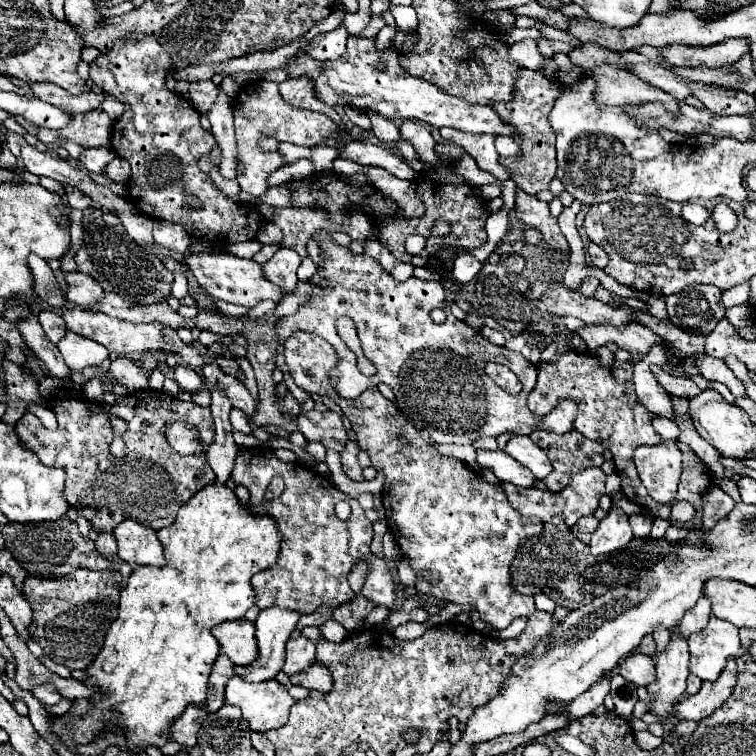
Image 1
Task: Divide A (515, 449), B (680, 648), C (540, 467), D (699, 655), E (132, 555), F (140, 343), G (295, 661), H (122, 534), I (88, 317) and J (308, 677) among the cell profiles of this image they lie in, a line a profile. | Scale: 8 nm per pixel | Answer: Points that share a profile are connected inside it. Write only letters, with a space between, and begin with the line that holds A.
A C
B
D
E H
F I
G
J

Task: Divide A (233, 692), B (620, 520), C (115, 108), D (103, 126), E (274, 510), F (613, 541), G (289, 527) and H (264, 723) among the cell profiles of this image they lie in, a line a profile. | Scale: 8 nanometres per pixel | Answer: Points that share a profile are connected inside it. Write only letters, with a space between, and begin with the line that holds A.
A H
B F
C
D
E G

